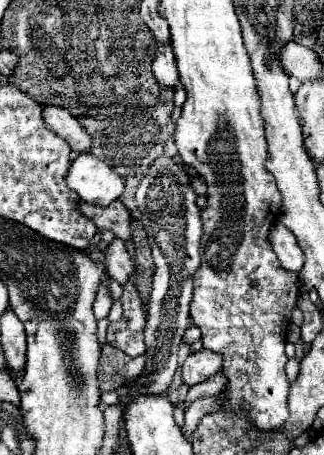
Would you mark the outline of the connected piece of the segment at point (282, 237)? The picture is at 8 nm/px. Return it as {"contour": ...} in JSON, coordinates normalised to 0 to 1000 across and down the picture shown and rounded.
{"contour":[[[852,486],[833,503],[833,538],[840,538],[870,591],[907,596],[907,600],[920,600],[932,591],[938,556],[920,543],[914,521],[901,521],[901,512],[864,486]]]}

